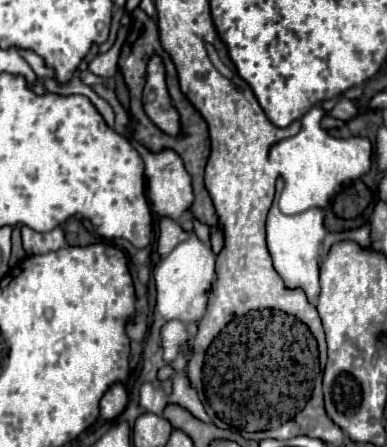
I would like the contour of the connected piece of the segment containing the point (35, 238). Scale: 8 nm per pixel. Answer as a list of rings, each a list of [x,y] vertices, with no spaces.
[[[22,227],[22,241],[24,241],[24,251],[28,255],[56,251],[66,245],[66,239],[64,239],[64,233],[60,227],[56,227],[50,233],[34,233],[28,227]]]

